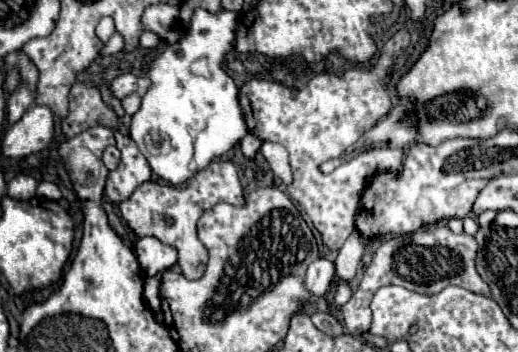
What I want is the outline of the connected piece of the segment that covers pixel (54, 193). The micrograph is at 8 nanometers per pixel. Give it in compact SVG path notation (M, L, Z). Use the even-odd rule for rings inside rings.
M42 182L42 184L38 186L38 196L50 198L52 201L59 201L62 198L62 193L56 184L52 184L52 182Z

